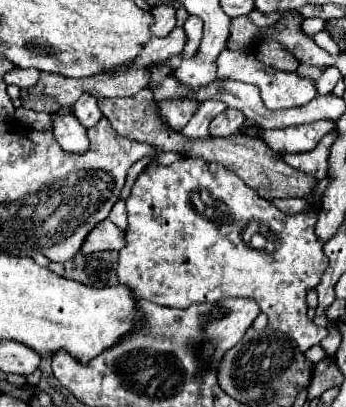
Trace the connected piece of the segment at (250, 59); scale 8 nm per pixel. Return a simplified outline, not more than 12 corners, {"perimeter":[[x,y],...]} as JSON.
{"perimeter":[[223,49],[219,79],[257,85],[269,109],[301,107],[311,79],[267,67],[253,53]]}

